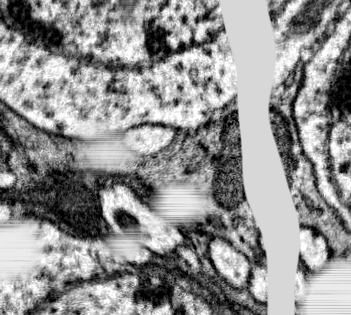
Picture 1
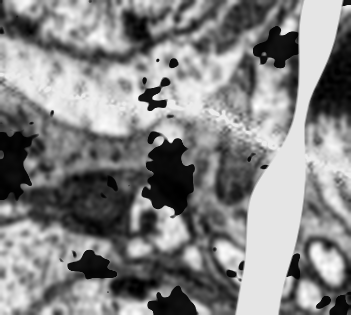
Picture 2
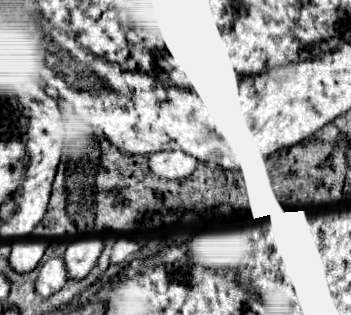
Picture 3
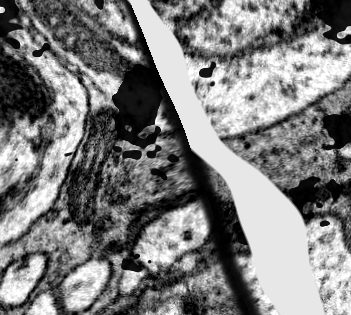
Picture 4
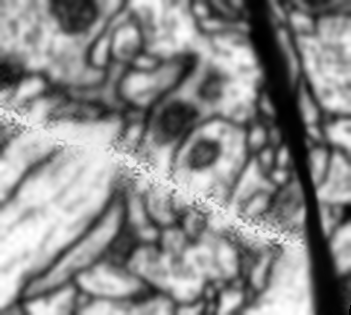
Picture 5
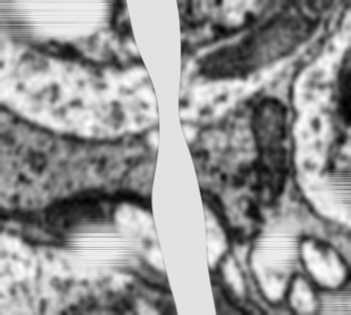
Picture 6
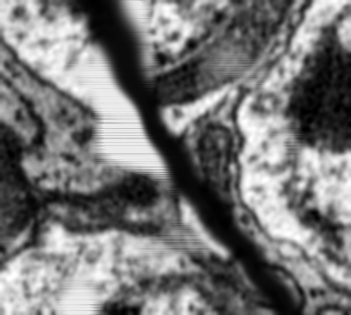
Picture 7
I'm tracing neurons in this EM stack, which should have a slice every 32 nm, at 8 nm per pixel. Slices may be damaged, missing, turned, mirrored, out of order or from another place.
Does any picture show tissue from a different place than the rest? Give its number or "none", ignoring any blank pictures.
5

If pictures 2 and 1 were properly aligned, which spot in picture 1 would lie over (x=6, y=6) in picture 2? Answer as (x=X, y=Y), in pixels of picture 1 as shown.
(x=35, y=17)

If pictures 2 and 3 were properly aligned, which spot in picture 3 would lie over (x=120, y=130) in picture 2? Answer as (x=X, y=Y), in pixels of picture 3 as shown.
(x=230, y=161)

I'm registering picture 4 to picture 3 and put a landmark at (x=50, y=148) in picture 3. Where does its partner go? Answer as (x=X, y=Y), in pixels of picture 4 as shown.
(x=74, y=124)

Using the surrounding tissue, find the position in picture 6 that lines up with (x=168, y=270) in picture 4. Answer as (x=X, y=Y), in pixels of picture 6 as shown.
(x=154, y=268)

